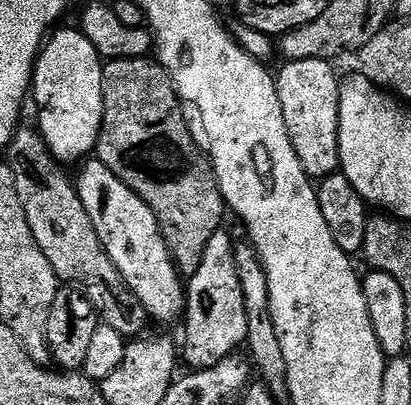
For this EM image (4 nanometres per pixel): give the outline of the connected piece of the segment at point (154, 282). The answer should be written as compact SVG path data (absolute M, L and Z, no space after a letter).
M90 157L81 168L75 174L79 200L83 200L83 208L87 208L87 216L91 216L91 224L95 224L99 240L107 256L111 256L111 264L119 268L123 280L127 280L131 292L139 296L154 323L180 323L185 316L187 286L181 271L173 263L155 212L134 190L127 188L127 184L123 184L123 180L119 180L119 176L115 176L115 172L111 172L100 158Z

